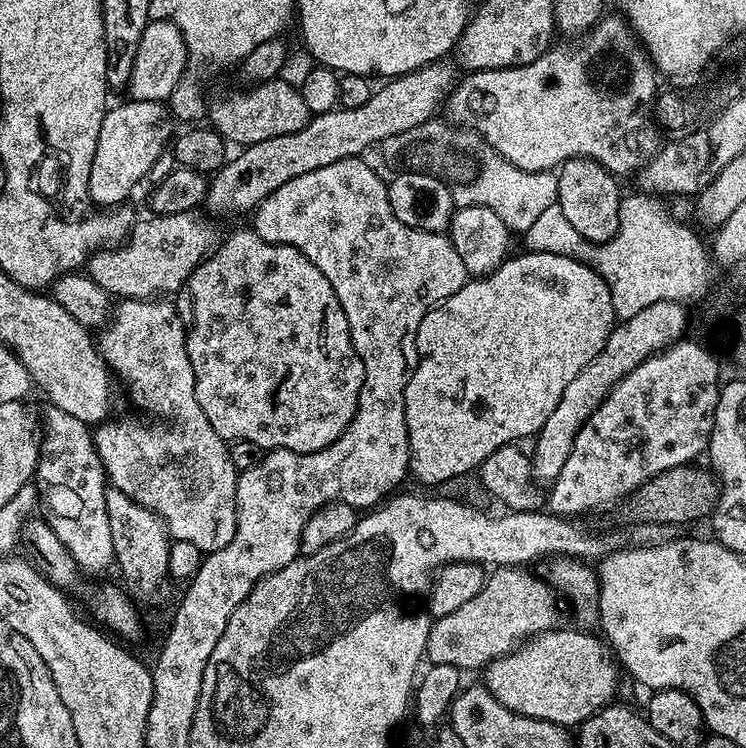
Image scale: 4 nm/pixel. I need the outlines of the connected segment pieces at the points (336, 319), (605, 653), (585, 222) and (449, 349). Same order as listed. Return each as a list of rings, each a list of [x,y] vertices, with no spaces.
[[[245,226],[237,232],[223,237],[212,252],[196,267],[194,274],[180,287],[174,303],[184,320],[186,350],[190,354],[190,366],[194,366],[194,390],[198,398],[198,406],[202,406],[202,414],[210,418],[210,426],[226,442],[245,440],[255,442],[266,450],[281,448],[291,452],[317,452],[330,446],[346,430],[348,423],[354,418],[356,407],[360,405],[360,391],[364,385],[364,363],[352,345],[350,326],[346,322],[346,314],[342,310],[342,302],[338,302],[338,294],[334,294],[334,286],[294,246],[271,244],[260,237],[251,227]]]
[[[558,626],[551,632],[525,640],[510,655],[492,661],[483,669],[484,687],[498,698],[498,702],[502,702],[502,706],[526,718],[579,726],[601,708],[613,703],[615,696],[612,695],[616,692],[621,673],[607,643],[596,641],[591,631],[571,632],[564,627]]]
[[[590,158],[568,160],[561,164],[556,172],[558,178],[558,194],[556,203],[562,206],[562,214],[570,221],[570,226],[580,232],[584,240],[592,244],[605,244],[618,230],[618,210],[622,199],[622,191],[617,177],[608,172],[598,162]]]
[[[527,250],[521,251],[521,253],[521,256],[513,255],[511,258],[505,260],[504,263],[501,264],[500,267],[494,269],[489,276],[477,276],[469,279],[454,294],[450,294],[450,298],[446,298],[442,303],[436,304],[432,307],[426,314],[426,318],[422,318],[422,322],[418,326],[416,349],[420,355],[420,361],[416,363],[414,374],[406,386],[406,394],[404,395],[404,413],[406,414],[406,430],[408,431],[408,441],[410,442],[410,454],[412,455],[410,472],[413,477],[416,475],[424,484],[444,484],[447,480],[454,479],[455,476],[464,476],[467,472],[475,473],[477,469],[479,469],[480,464],[486,462],[486,458],[490,458],[490,454],[494,454],[494,450],[504,448],[507,444],[513,442],[524,442],[520,440],[526,439],[527,436],[529,436],[529,438],[535,437],[537,433],[542,430],[543,426],[546,425],[547,418],[553,413],[554,408],[558,404],[558,400],[562,398],[562,394],[565,393],[566,386],[577,377],[578,372],[582,370],[584,366],[589,365],[589,363],[598,356],[599,351],[606,346],[606,340],[610,338],[612,329],[617,323],[614,302],[610,298],[610,290],[606,286],[604,279],[602,279],[589,264],[585,264],[582,260],[577,260],[575,256],[559,256],[558,254],[550,254],[549,252],[529,252]]]

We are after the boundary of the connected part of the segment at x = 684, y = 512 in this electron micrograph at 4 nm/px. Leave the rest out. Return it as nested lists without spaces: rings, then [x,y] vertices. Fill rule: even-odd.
[[[684,465],[672,467],[648,480],[627,503],[630,519],[637,523],[653,523],[661,526],[677,526],[704,519],[716,507],[719,496],[719,481],[709,469],[700,466]]]

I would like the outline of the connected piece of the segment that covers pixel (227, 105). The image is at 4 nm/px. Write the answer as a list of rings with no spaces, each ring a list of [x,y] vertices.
[[[279,78],[262,80],[253,83],[252,88],[245,92],[232,92],[229,96],[220,96],[216,101],[211,101],[210,116],[212,112],[211,127],[215,128],[225,141],[232,140],[236,146],[247,146],[266,142],[266,138],[278,138],[286,134],[294,134],[302,130],[310,119],[306,102],[302,102],[299,87],[288,84]]]

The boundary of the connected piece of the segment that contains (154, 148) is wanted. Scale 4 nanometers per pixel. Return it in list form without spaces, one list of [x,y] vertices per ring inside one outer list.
[[[125,99],[125,104],[109,107],[104,113],[102,130],[94,150],[94,162],[90,166],[90,182],[88,183],[88,193],[92,199],[92,204],[120,204],[136,188],[136,183],[147,177],[150,166],[158,162],[158,158],[169,147],[173,139],[172,124],[174,117],[161,101],[146,102],[145,100]]]

